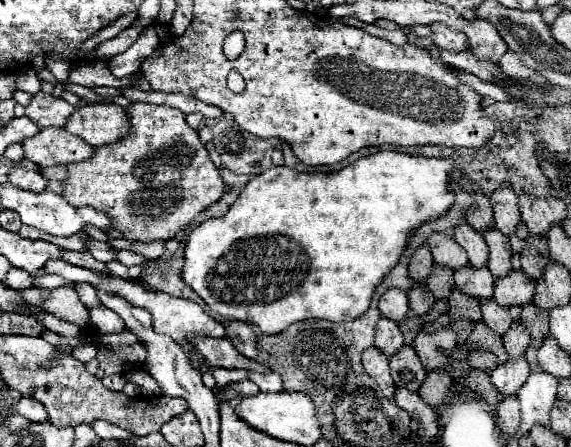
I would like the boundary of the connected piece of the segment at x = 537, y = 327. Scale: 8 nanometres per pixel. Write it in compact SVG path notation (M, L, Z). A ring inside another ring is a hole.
M525 304L523 306L521 322L527 326L533 340L543 342L549 336L549 314L545 310L537 308L535 304Z

